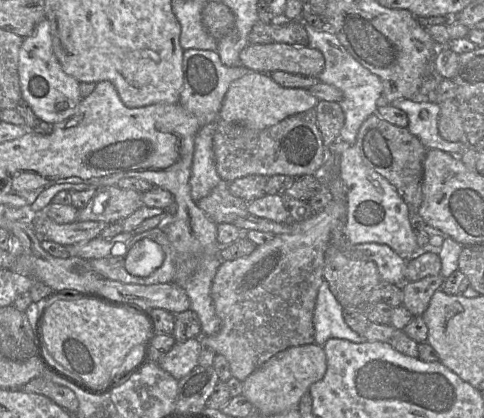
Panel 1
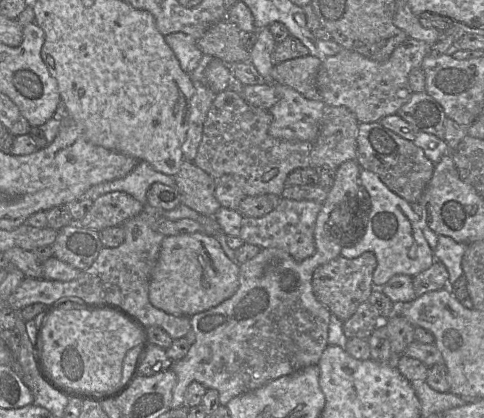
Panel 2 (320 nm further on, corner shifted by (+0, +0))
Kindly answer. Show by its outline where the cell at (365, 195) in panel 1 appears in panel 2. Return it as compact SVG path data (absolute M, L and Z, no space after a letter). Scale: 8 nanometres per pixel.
M361 169L359 178L362 186L369 193L371 212L362 229L363 234L361 230L356 237L358 239L346 246L342 240L339 241L342 243L340 256L354 259L364 252L372 252L377 259L377 267L372 277L373 290L381 291L394 275L413 277L432 266L436 259L434 251L423 235L421 220L413 211L411 204L391 191L375 173Z

